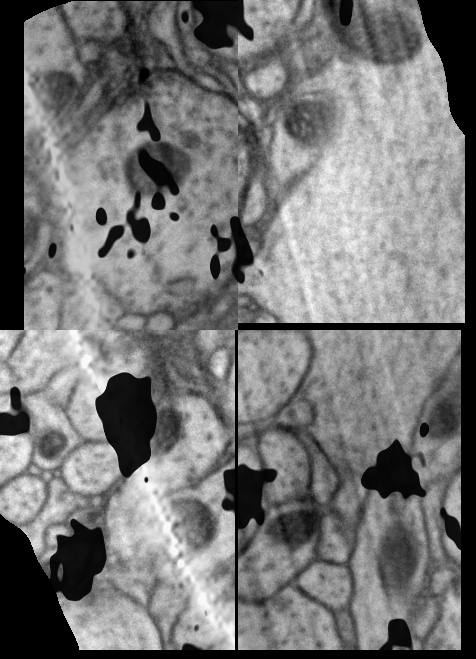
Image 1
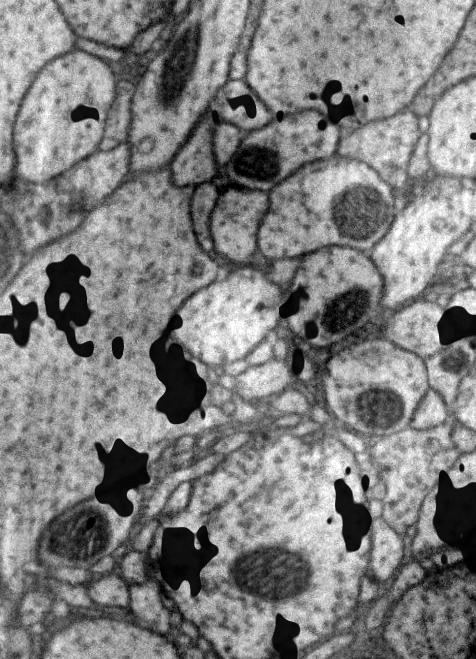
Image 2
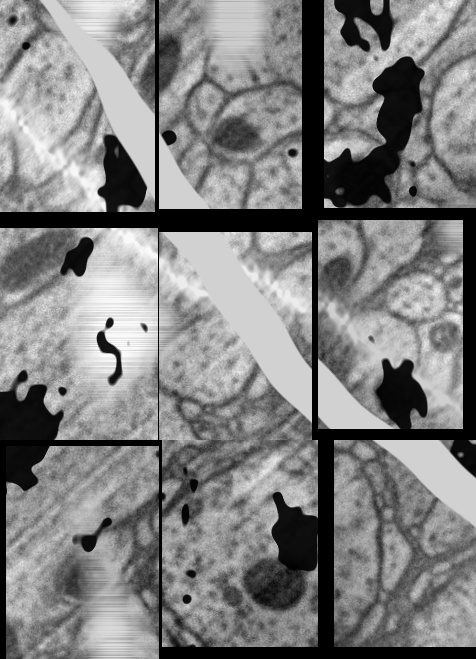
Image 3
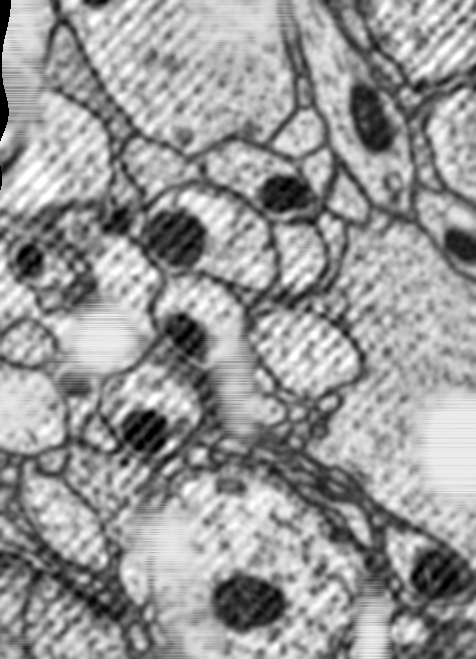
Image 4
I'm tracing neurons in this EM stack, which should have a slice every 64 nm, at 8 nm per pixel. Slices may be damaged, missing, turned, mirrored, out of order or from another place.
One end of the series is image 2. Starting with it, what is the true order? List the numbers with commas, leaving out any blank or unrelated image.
2, 4, 1, 3

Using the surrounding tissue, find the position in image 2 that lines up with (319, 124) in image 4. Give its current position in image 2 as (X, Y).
(222, 93)

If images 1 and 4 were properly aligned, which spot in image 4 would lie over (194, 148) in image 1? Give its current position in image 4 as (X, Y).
(288, 610)

